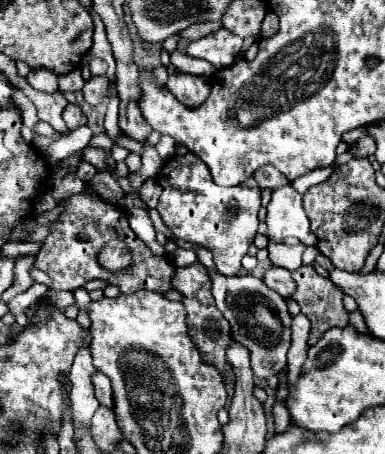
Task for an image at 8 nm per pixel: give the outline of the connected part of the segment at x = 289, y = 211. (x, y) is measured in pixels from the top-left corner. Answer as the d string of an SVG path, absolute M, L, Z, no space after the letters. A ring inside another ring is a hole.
M285 184L271 192L271 200L267 206L267 230L269 238L283 240L283 238L297 238L305 246L315 246L317 238L309 230L309 218L303 210L301 194L291 186Z

